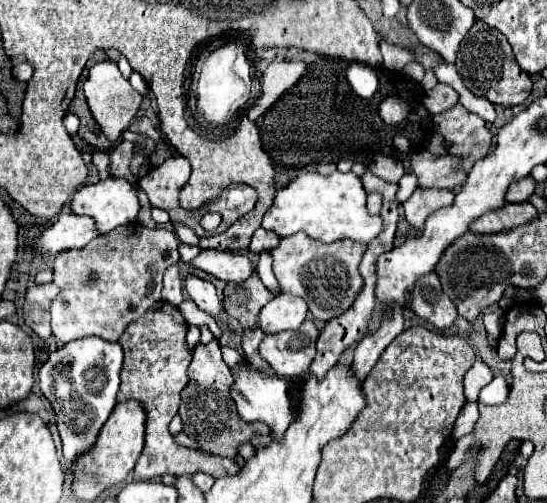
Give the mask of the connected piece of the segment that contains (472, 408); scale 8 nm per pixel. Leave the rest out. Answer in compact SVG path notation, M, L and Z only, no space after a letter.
M468 402L468 404L460 410L460 414L458 414L450 438L452 438L454 442L458 442L462 436L472 434L476 422L478 422L478 404L476 404L476 402Z

